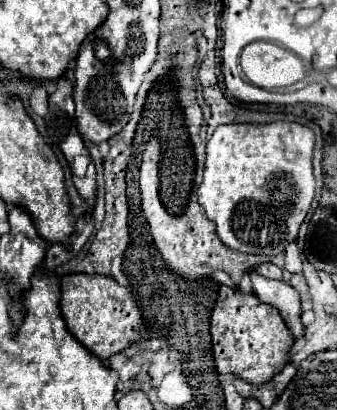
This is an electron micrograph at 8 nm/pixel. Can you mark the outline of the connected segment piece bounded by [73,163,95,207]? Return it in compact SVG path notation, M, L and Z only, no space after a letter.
M89 163L85 177L81 177L81 179L75 177L73 183L75 183L77 191L81 193L81 197L85 197L89 201L89 205L93 207L93 203L95 203L95 165Z

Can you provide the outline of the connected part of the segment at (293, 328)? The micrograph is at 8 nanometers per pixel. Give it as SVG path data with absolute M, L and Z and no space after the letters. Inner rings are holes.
M251 275L253 281L253 291L255 295L263 301L273 305L283 321L287 323L289 331L293 333L293 337L301 337L303 335L303 325L301 325L301 305L299 305L299 293L283 283L283 281L273 281L273 279L265 279L261 275Z

